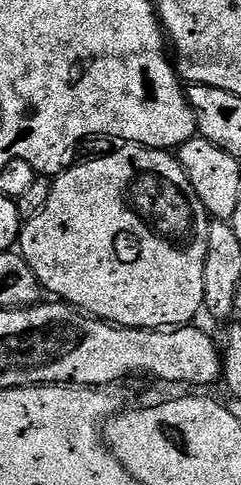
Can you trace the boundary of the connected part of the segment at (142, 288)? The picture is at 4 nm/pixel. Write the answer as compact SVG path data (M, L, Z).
M122 145L114 154L105 154L102 158L93 158L90 162L81 162L78 166L70 165L52 179L53 187L47 204L37 215L22 225L19 239L19 253L35 272L42 291L54 299L60 300L75 310L115 326L126 326L128 330L164 330L178 326L188 326L198 313L202 313L205 297L203 296L203 268L207 264L207 236L209 235L210 216L203 208L191 180L181 167L180 161L170 151L152 150L146 146Z

